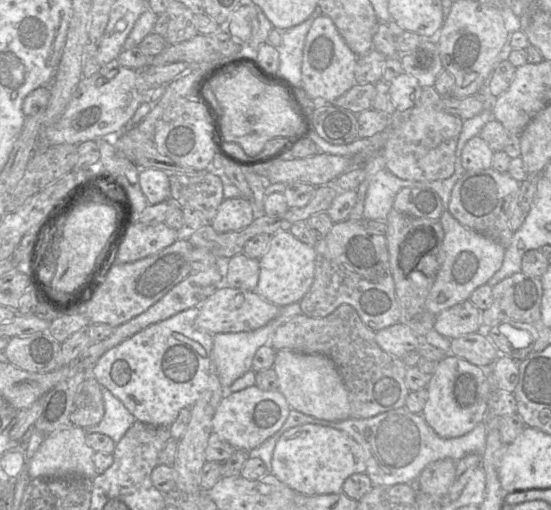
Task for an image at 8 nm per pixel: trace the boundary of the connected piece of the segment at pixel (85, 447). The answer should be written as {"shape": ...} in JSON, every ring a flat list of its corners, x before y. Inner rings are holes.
{"shape":[[75,425,46,435,27,465,30,479,57,479,66,476,85,476,94,479,97,475,93,462,95,451,86,443,86,436,85,430]]}

